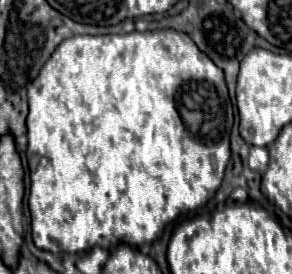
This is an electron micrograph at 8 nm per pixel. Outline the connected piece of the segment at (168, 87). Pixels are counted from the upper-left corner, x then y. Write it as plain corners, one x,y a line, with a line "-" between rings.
176,29
132,31
126,35
74,35
64,39
40,69
28,87
28,167
30,167
30,215
34,245
52,253
86,253
94,245
112,251
118,243
138,247
162,235
164,227
180,215
186,215
210,201
224,177
230,161
230,131
234,125
232,103
224,81
224,71
204,55
190,35

